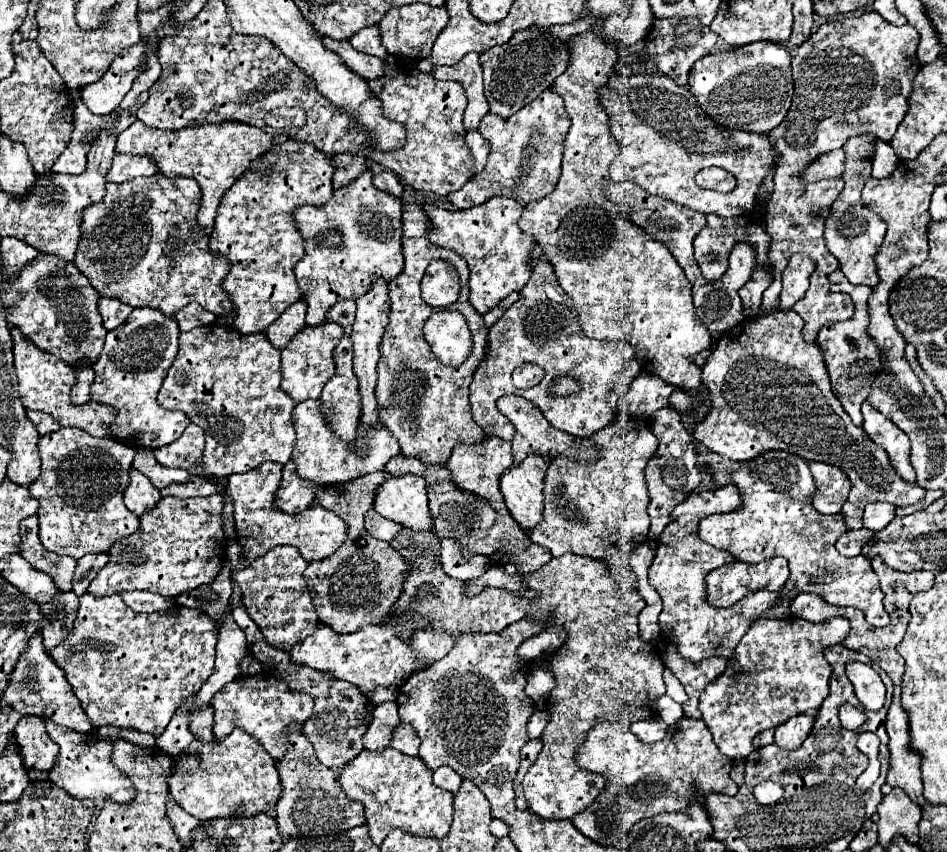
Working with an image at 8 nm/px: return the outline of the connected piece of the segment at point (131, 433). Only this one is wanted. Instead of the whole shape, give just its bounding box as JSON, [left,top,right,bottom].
[90,309,188,449]

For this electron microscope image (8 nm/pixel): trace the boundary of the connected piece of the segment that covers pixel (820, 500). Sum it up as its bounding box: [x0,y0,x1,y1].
[808,463,850,513]

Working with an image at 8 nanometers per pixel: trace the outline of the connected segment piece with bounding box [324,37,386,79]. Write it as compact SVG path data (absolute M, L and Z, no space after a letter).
M324 37L324 45L328 45L328 49L332 49L332 51L340 53L340 55L344 57L344 63L346 63L354 73L358 73L358 75L364 77L364 79L380 79L380 77L386 75L386 73L384 73L384 71L386 71L386 69L384 69L386 63L384 63L382 59L356 51L348 41L336 43L334 39Z

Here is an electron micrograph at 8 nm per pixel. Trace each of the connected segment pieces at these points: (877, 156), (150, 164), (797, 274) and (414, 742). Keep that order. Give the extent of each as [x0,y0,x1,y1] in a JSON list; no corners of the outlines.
[[871,139,898,177],[106,153,158,183],[776,254,814,311],[392,725,420,755]]

